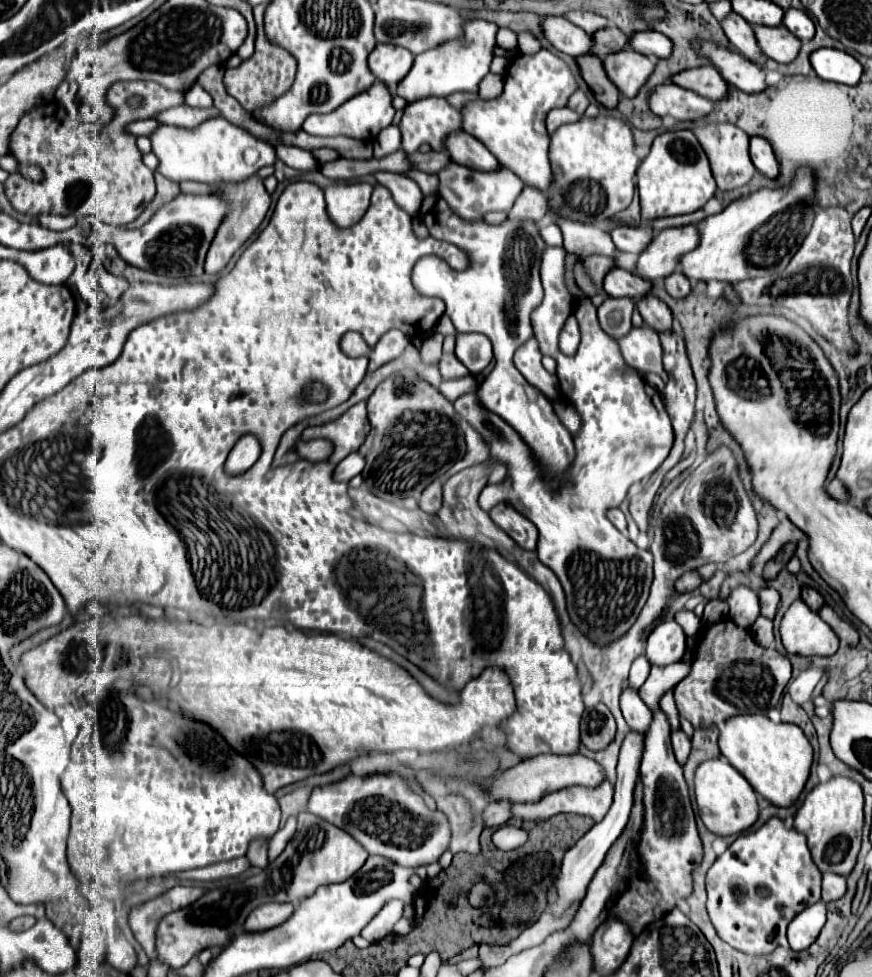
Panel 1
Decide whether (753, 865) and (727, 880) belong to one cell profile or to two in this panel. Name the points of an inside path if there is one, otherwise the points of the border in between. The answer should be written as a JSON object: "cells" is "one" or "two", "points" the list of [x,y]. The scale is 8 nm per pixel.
{"cells":"one","points":[[746,872]]}

